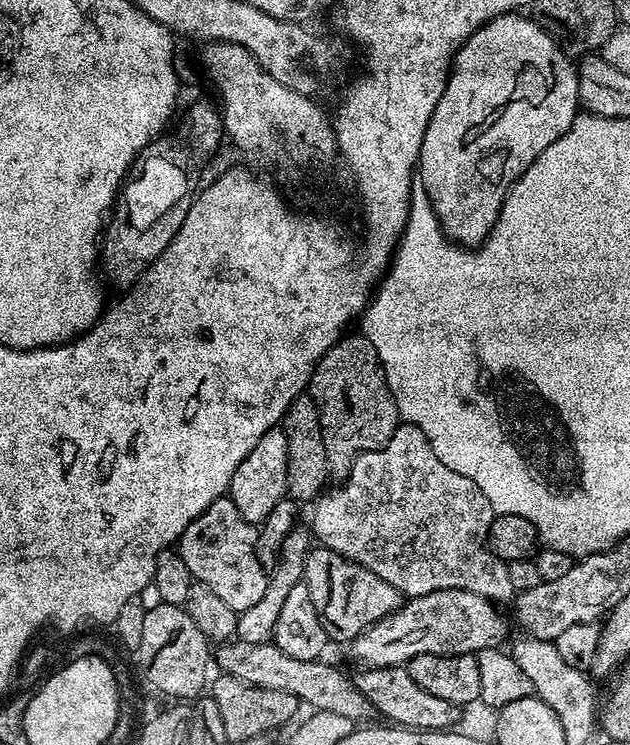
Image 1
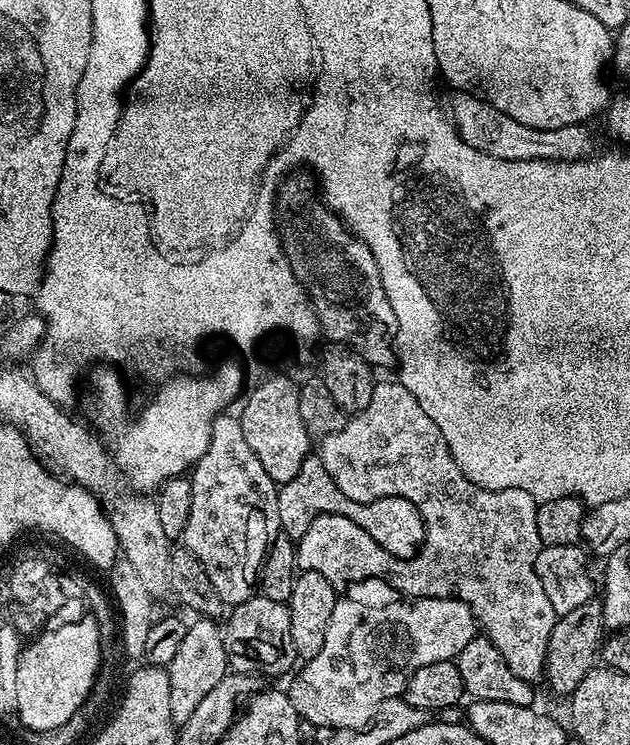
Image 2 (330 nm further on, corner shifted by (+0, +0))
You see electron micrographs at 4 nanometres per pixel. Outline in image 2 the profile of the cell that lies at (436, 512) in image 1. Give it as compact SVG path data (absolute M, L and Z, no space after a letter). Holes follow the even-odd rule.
M381 379L374 386L374 394L370 394L370 406L366 406L366 410L355 413L346 422L346 426L342 430L338 430L338 434L330 434L326 439L319 441L318 455L320 460L326 466L326 470L330 470L330 478L334 478L334 482L338 482L338 490L342 490L342 494L348 496L348 486L362 486L362 484L374 484L378 486L376 490L382 490L387 496L396 496L396 490L402 492L402 498L406 494L406 499L410 502L422 500L418 506L418 510L422 514L422 518L426 519L426 512L432 512L432 516L436 514L434 508L442 508L440 512L444 512L444 520L448 516L448 542L436 542L440 538L424 538L424 546L420 553L409 560L399 560L396 556L388 556L386 562L388 564L380 564L382 553L378 542L374 542L374 538L370 538L370 534L366 534L366 530L362 530L362 526L354 526L354 522L345 516L338 514L322 514L318 518L314 518L314 522L310 522L310 527L306 530L306 534L302 534L300 540L295 541L296 546L296 566L300 572L313 572L314 574L322 574L322 578L329 580L333 586L341 586L340 584L348 584L351 580L389 580L396 588L401 588L405 592L405 597L419 598L455 598L461 600L466 606L470 606L470 610L476 616L476 623L482 629L483 635L488 637L490 642L494 642L494 646L498 646L498 652L502 654L502 658L506 658L506 664L510 666L510 670L514 670L514 674L518 674L518 678L529 682L536 682L544 676L544 659L548 653L548 643L550 642L550 634L556 625L558 614L554 610L554 606L550 606L550 598L546 598L546 590L542 590L542 582L538 582L538 574L536 573L536 559L541 550L541 542L538 538L538 522L536 521L536 509L538 501L530 494L526 494L526 490L518 490L517 488L507 488L506 490L486 490L482 486L478 486L474 482L470 482L470 478L466 478L466 474L462 474L462 470L458 466L458 462L454 462L454 458L450 452L450 446L446 446L446 438L442 438L442 430L438 430L438 426L434 426L434 418L430 418L430 414L426 414L426 410L422 410L422 406L418 402L418 398L414 398L414 394L410 394L410 390L406 390L406 386L401 384L399 379L392 380Z

